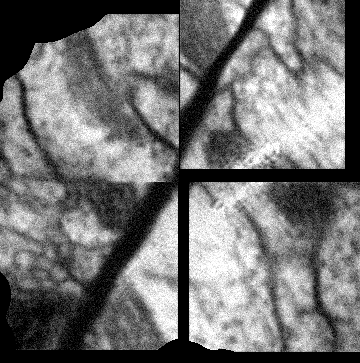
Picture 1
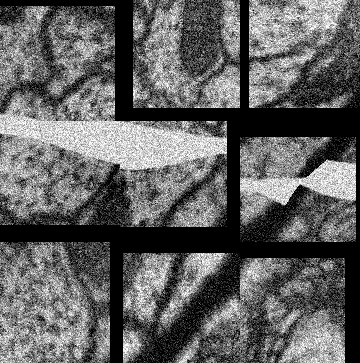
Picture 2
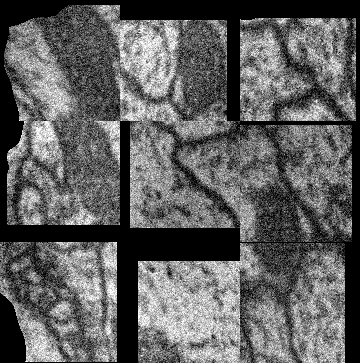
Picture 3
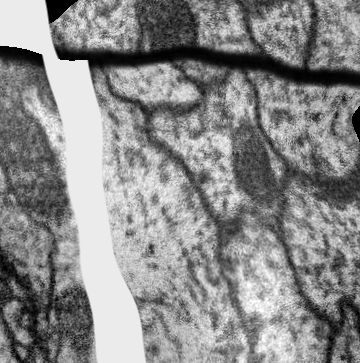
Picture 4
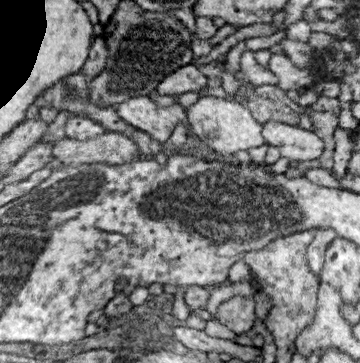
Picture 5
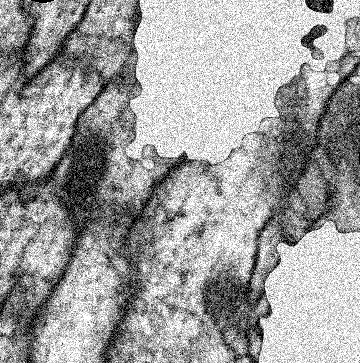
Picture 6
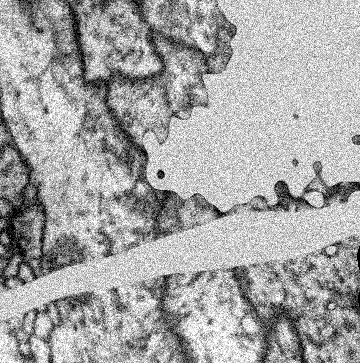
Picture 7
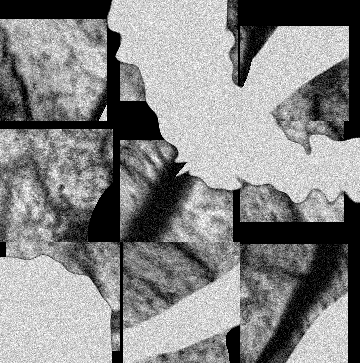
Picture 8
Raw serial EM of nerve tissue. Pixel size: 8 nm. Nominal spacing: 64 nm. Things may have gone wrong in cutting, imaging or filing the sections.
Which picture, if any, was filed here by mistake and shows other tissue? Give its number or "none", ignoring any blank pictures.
5

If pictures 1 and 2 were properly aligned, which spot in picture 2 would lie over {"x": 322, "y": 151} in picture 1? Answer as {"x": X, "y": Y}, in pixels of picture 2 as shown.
{"x": 51, "y": 198}

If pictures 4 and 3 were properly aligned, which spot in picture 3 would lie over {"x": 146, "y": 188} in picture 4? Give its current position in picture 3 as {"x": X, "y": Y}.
{"x": 179, "y": 199}

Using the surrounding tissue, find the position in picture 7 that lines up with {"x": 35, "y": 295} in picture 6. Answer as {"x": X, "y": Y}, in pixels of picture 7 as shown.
{"x": 267, "y": 322}

